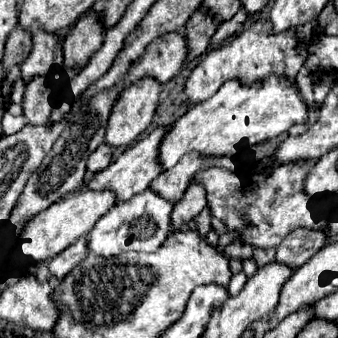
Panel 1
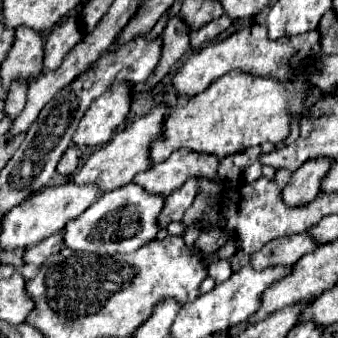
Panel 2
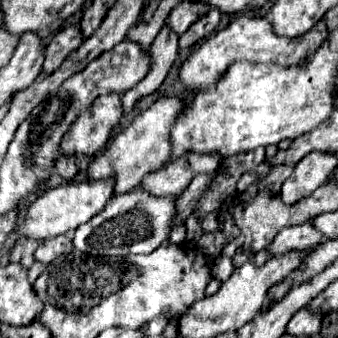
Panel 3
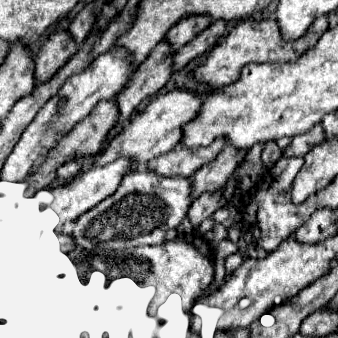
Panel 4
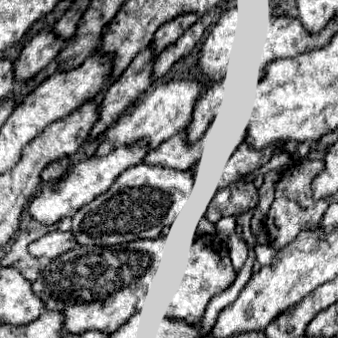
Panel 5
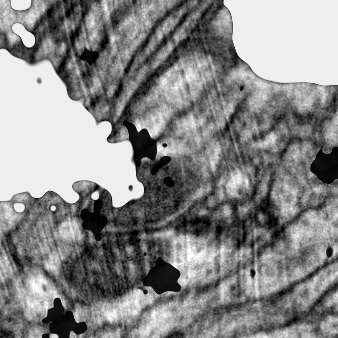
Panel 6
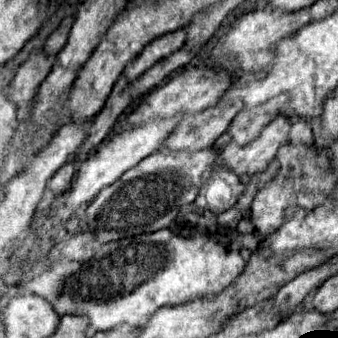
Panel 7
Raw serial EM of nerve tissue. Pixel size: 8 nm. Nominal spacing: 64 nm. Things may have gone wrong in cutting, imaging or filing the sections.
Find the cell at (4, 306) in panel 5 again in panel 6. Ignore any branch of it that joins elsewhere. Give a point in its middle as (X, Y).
(40, 298)

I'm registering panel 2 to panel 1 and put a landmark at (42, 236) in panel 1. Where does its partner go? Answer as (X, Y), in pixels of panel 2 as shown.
(12, 230)

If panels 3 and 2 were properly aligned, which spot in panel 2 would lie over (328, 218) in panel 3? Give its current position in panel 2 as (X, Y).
(337, 219)

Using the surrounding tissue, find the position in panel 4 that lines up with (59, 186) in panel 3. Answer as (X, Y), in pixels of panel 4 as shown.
(55, 185)

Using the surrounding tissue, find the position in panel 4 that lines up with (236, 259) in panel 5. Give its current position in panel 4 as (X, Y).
(222, 255)

